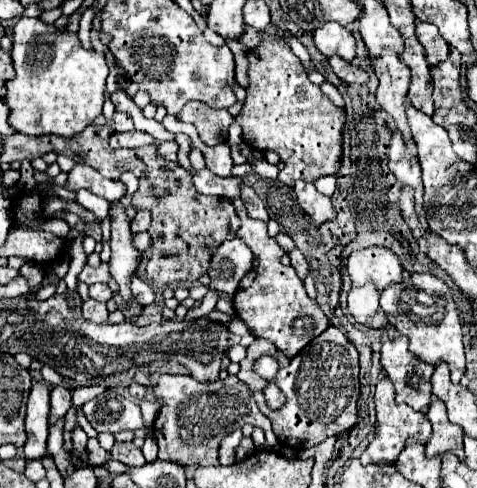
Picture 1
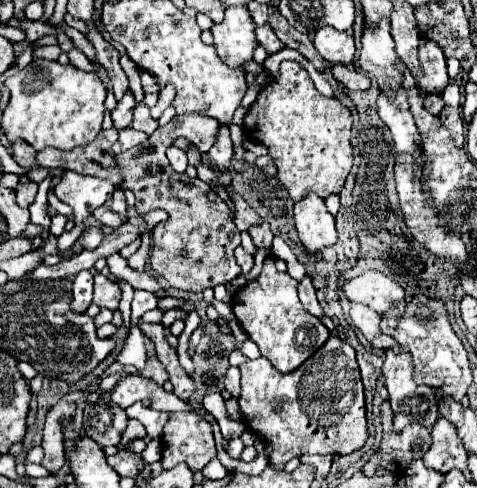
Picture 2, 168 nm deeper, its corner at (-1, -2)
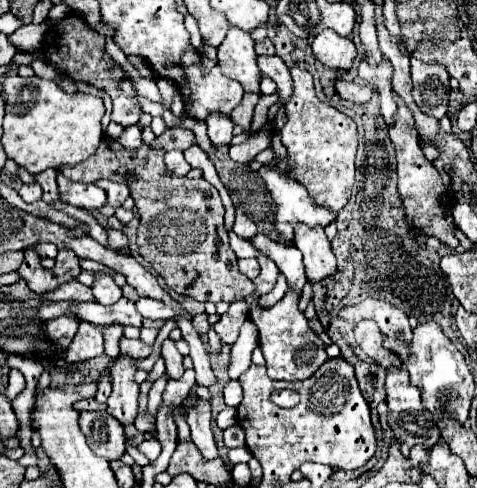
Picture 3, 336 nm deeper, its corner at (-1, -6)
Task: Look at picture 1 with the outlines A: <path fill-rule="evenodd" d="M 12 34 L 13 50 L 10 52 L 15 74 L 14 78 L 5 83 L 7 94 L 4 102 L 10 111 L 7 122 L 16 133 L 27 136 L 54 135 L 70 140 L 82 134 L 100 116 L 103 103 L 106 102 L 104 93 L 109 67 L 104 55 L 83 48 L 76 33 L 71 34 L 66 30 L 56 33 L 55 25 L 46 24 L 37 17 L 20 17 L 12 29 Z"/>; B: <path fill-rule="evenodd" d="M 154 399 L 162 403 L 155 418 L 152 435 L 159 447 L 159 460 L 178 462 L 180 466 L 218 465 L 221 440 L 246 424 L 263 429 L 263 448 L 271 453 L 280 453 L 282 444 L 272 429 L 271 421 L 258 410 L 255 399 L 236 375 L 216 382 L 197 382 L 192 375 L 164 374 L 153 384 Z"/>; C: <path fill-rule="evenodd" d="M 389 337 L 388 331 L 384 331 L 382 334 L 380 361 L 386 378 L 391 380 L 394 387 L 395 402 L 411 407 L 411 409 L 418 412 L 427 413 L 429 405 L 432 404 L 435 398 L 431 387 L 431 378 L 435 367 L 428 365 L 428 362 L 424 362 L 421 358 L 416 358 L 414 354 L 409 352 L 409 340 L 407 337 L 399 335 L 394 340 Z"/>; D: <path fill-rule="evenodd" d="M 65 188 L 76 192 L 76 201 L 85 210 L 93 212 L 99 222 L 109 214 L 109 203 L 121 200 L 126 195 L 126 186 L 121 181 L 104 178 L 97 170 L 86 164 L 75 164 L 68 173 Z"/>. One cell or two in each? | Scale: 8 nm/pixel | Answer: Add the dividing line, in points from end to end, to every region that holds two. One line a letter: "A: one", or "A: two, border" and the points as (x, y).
A: one
B: one
C: one
D: two, border (76, 192), (83, 188), (100, 197), (104, 197), (110, 202)

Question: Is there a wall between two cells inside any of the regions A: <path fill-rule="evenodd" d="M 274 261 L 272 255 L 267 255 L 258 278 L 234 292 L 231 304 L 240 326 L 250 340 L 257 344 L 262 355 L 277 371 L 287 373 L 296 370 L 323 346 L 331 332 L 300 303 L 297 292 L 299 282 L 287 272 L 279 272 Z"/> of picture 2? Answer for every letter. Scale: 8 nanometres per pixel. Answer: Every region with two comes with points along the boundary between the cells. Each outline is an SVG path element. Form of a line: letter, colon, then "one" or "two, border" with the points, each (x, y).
A: one

